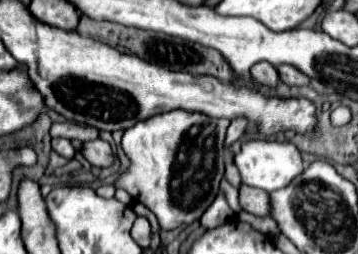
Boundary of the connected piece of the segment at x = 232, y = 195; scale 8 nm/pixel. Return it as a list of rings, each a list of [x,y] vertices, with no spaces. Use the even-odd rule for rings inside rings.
[[[225,178],[222,179],[219,190],[225,195],[225,198],[230,208],[235,213],[239,213],[242,209],[239,204],[238,190],[233,187]]]

